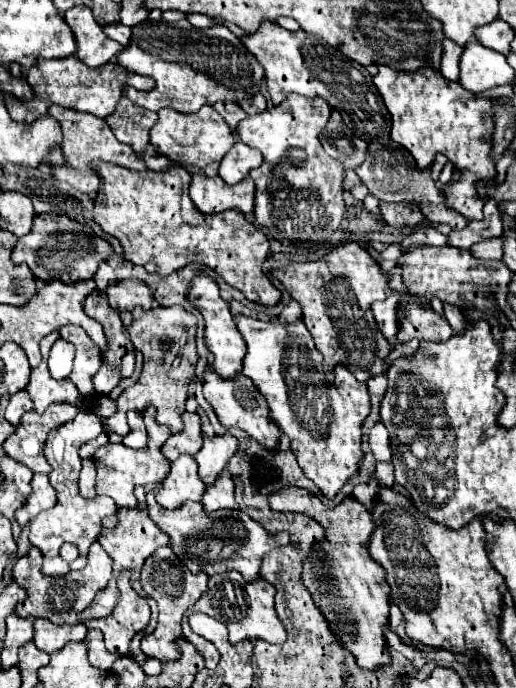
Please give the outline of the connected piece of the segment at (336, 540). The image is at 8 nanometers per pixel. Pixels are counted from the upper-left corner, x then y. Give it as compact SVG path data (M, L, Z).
M287 487L269 495L269 503L277 513L307 515L325 529L325 539L321 541L323 549L317 557L307 557L307 565L303 565L301 571L301 583L311 593L317 609L329 621L329 631L333 631L339 643L345 645L361 669L375 671L389 665L391 655L385 647L383 633L383 627L389 623L389 585L383 567L379 567L367 551L367 541L375 531L369 511L353 497L347 497L331 509L321 499L299 487Z

